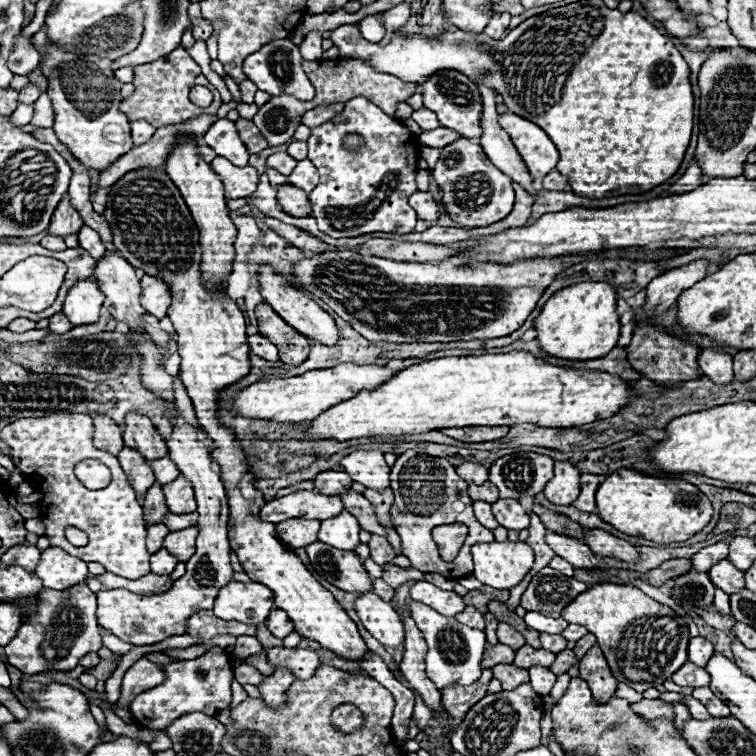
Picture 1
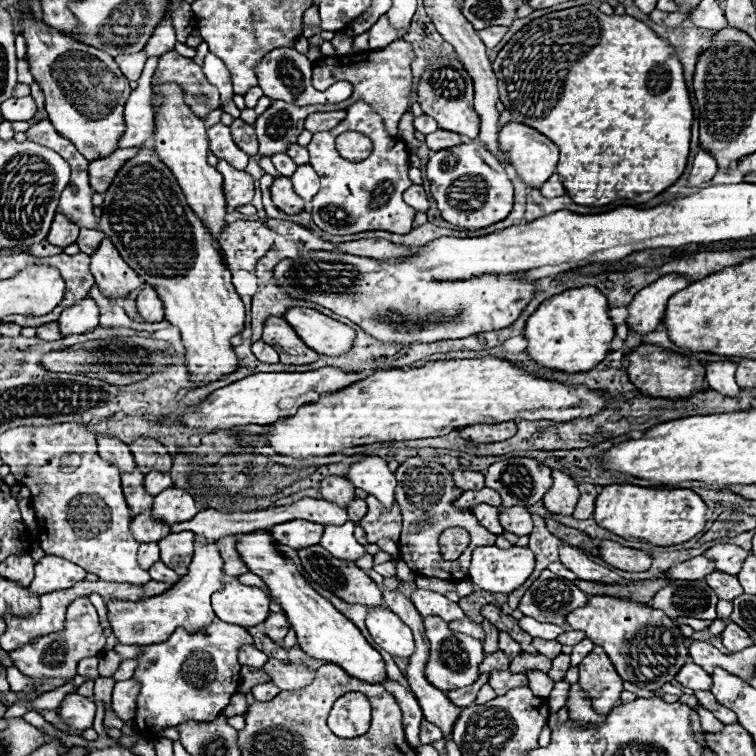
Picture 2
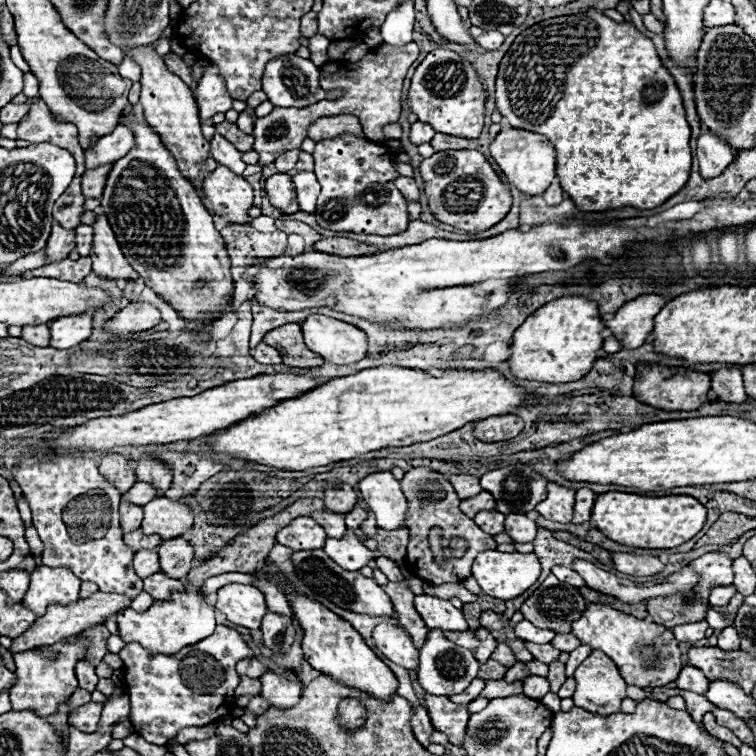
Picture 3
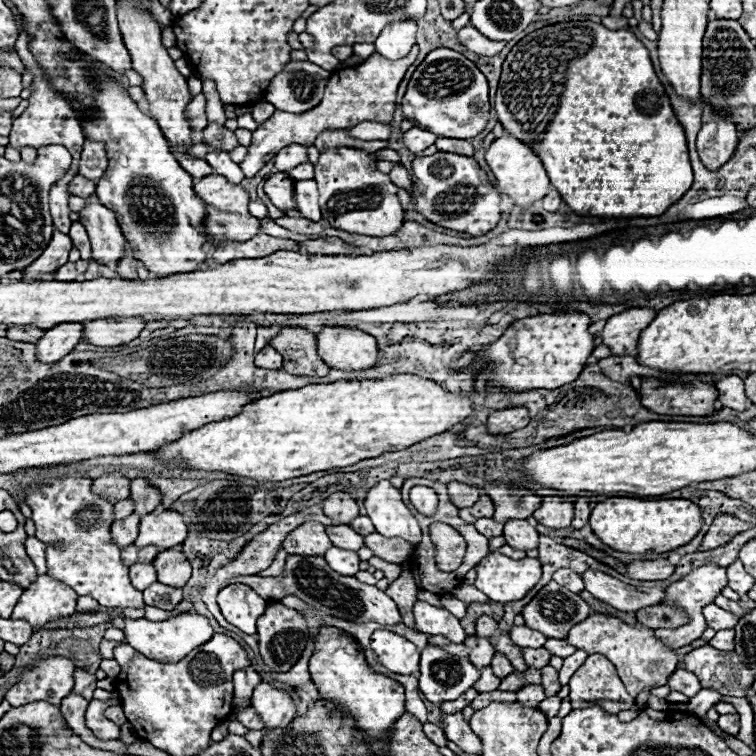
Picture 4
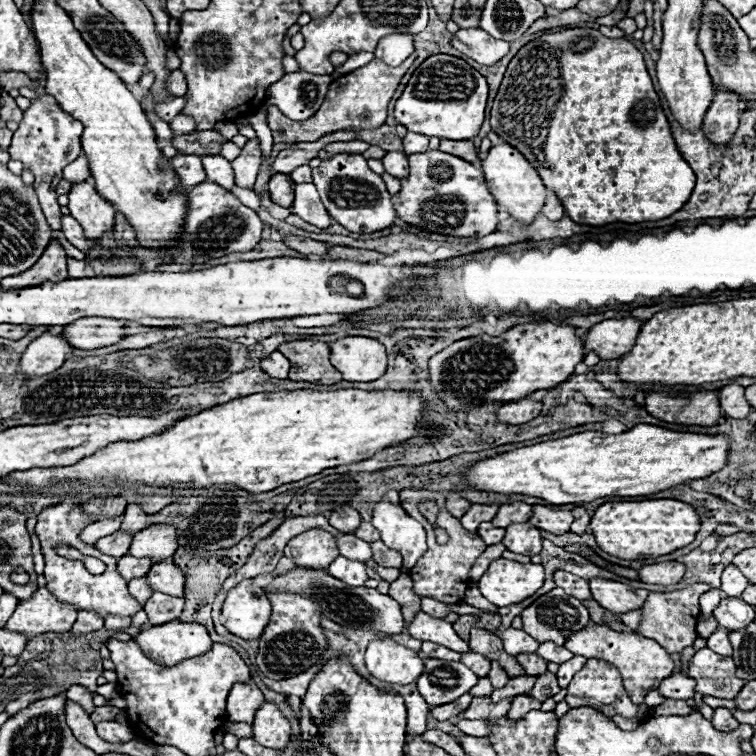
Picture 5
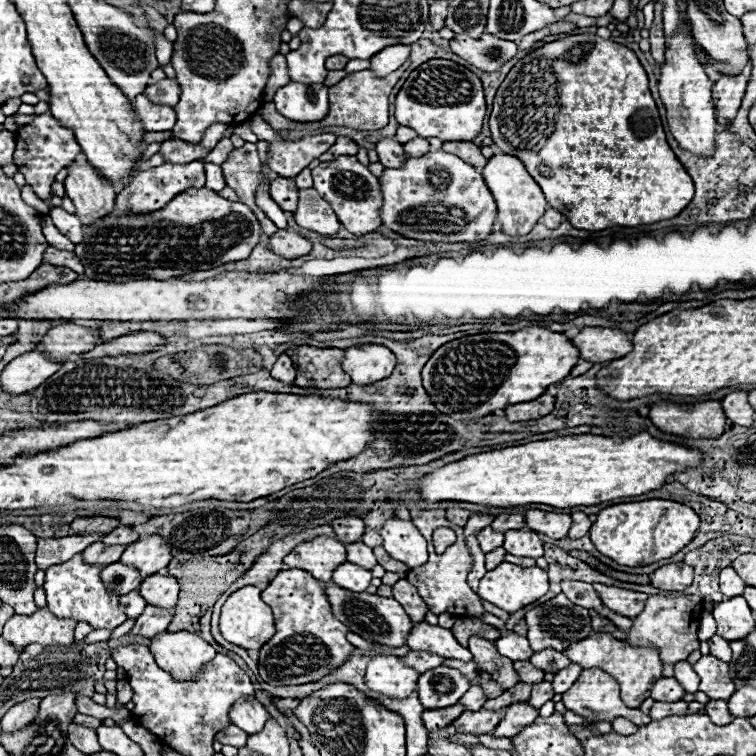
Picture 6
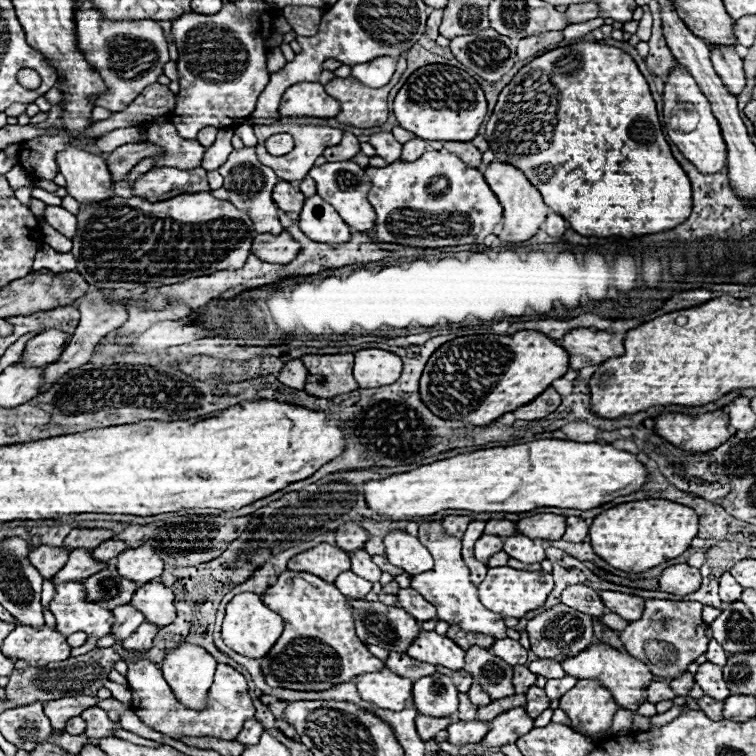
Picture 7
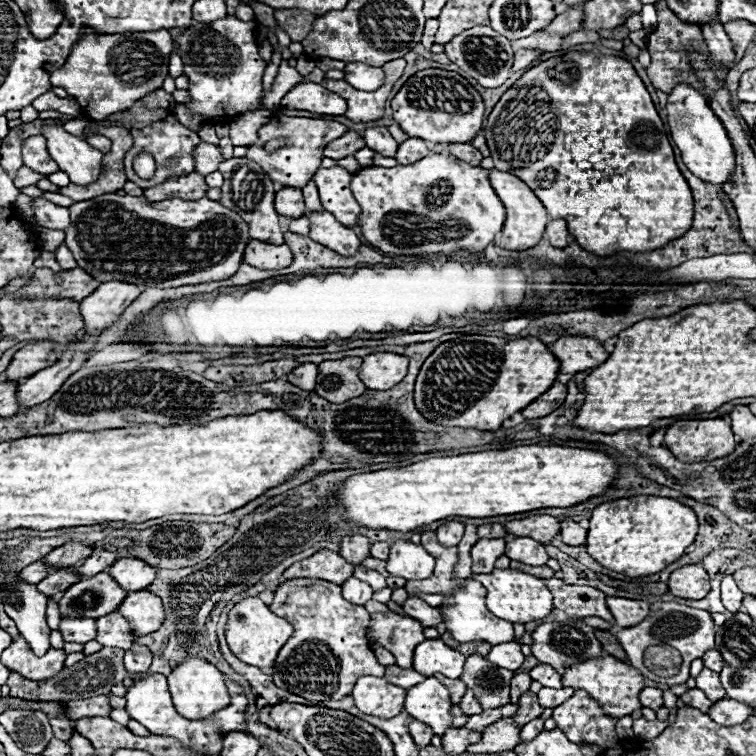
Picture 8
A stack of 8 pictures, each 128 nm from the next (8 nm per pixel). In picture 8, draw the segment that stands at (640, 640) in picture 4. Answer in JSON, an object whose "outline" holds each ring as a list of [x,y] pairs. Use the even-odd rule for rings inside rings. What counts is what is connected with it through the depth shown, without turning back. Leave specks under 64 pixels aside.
{"outline":[[[604,654],[604,658],[600,656],[596,660],[570,666],[562,678],[562,684],[572,690],[586,690],[590,698],[594,698],[602,706],[604,714],[608,714],[610,718],[622,718],[642,708],[638,702],[638,694],[644,688],[644,678],[636,672],[634,666],[620,662],[610,654]]]}

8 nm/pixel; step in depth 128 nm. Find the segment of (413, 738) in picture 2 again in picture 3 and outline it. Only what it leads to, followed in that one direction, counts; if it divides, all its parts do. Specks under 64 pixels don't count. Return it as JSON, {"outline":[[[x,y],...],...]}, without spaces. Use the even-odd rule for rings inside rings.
{"outline":[[[422,706],[414,708],[414,714],[412,714],[412,730],[414,730],[416,740],[422,746],[430,746],[430,736],[434,732],[434,728],[432,728],[432,722],[430,722],[428,712]]]}

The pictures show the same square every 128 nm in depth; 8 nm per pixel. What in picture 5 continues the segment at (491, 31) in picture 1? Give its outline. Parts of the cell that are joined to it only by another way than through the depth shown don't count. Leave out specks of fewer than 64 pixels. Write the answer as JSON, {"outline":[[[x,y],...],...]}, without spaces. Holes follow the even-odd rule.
{"outline":[[[480,28],[458,30],[452,36],[452,46],[458,52],[466,54],[468,58],[472,58],[472,60],[476,60],[478,64],[484,64],[484,66],[492,66],[492,64],[500,62],[510,52],[508,42],[496,40]]]}

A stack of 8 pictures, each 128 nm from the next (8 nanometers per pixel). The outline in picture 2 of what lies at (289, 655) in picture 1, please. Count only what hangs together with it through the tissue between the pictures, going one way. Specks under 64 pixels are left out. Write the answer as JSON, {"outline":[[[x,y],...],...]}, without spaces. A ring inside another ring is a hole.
{"outline":[[[270,658],[264,664],[264,672],[270,676],[270,682],[280,690],[300,690],[300,686],[308,686],[314,680],[314,672],[302,664],[284,664],[276,658]]]}

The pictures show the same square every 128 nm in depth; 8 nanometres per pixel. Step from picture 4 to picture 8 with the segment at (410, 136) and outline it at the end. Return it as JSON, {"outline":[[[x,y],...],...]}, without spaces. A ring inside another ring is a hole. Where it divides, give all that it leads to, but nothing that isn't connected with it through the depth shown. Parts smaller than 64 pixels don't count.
{"outline":[[[408,138],[398,146],[398,152],[394,158],[398,160],[398,164],[408,164],[408,162],[416,162],[418,158],[424,158],[428,154],[430,154],[430,148],[428,148],[426,140]]]}

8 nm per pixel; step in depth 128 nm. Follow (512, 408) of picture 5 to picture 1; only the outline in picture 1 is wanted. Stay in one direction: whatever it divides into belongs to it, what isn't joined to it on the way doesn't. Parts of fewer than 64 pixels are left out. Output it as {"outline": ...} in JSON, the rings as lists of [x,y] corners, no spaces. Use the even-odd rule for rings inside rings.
{"outline":[[[466,426],[456,430],[442,430],[442,434],[452,436],[462,442],[492,442],[508,434],[508,426]]]}

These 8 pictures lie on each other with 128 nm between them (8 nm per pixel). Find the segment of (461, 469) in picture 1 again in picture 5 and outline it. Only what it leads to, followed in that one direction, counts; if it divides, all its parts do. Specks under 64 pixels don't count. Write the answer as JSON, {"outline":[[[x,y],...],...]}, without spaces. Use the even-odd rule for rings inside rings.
{"outline":[[[450,492],[448,500],[446,500],[446,510],[448,510],[452,516],[456,516],[456,518],[462,518],[462,516],[468,512],[470,506],[472,506],[472,504],[466,502],[464,498],[460,498],[456,492]]]}

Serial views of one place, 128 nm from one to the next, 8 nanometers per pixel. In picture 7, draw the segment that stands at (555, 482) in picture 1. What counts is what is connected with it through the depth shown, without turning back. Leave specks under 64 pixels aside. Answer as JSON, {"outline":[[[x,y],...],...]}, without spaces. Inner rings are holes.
{"outline":[[[536,514],[530,518],[524,518],[516,524],[518,534],[528,538],[540,538],[540,540],[560,540],[566,530],[566,518],[556,514]]]}

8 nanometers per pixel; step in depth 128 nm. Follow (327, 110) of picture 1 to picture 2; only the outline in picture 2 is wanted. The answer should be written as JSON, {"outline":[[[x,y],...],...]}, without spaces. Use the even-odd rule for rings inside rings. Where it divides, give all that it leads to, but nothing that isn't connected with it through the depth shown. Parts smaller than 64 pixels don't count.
{"outline":[[[338,110],[338,112],[316,112],[310,114],[306,118],[306,130],[310,130],[312,134],[316,132],[324,132],[324,130],[332,130],[332,126],[338,126],[346,116],[346,110]]]}

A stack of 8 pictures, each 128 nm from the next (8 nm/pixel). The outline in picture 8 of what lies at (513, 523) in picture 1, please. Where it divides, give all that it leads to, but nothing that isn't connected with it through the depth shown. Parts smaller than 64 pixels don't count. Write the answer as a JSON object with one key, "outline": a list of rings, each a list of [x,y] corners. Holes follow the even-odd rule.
{"outline":[[[512,538],[506,544],[506,556],[510,560],[524,562],[528,566],[544,566],[548,562],[548,554],[544,550],[544,544],[534,542],[532,538]]]}

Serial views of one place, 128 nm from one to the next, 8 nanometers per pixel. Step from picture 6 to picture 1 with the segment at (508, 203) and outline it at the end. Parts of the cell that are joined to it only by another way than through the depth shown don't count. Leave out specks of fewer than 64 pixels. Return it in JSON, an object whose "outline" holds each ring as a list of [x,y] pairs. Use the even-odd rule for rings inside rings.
{"outline":[[[512,112],[500,116],[500,126],[510,134],[514,146],[518,148],[518,154],[522,156],[534,180],[540,180],[544,178],[544,174],[554,170],[558,162],[558,150],[548,134],[540,130],[540,126]]]}

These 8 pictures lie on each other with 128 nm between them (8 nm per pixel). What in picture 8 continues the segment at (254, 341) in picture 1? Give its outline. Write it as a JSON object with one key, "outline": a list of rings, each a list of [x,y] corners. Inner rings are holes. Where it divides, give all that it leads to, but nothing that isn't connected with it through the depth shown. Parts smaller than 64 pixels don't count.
{"outline":[[[300,364],[288,374],[288,382],[292,382],[302,390],[312,392],[316,386],[316,376],[318,376],[318,368],[314,364]]]}

